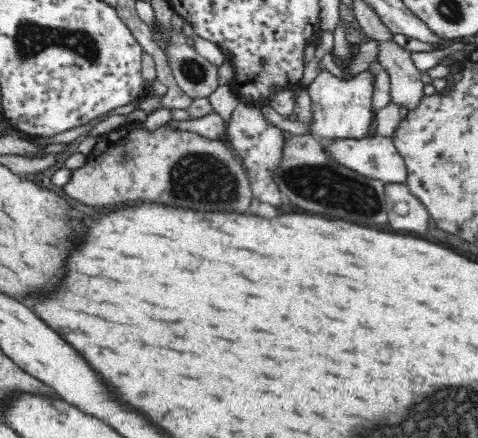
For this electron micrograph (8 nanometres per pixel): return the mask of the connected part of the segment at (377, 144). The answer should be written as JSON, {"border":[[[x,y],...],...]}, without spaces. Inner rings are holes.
{"border":[[[374,132],[365,134],[363,138],[325,138],[321,140],[321,145],[331,157],[331,161],[338,162],[348,169],[359,172],[362,176],[377,179],[385,183],[405,183],[407,179],[407,169],[403,157],[399,154],[397,147],[391,137],[383,137]]]}

